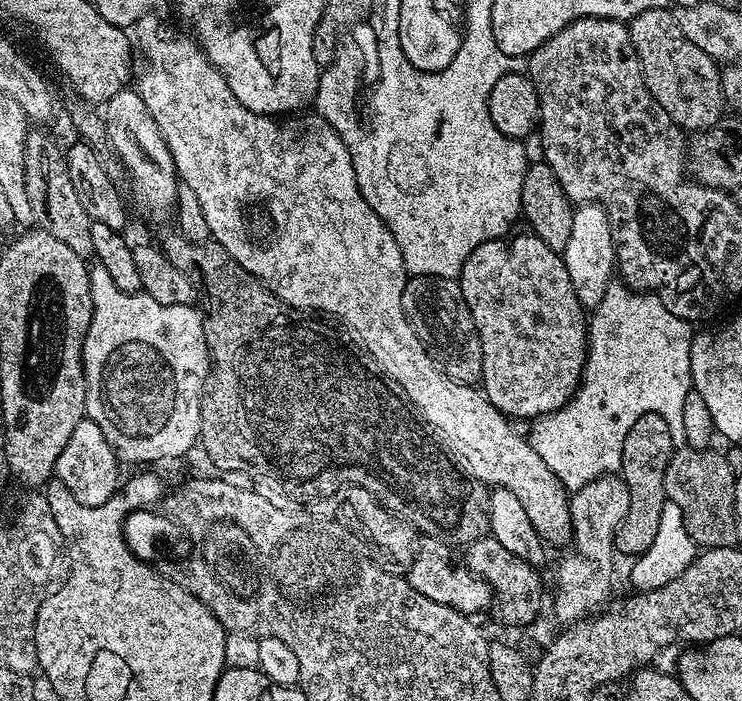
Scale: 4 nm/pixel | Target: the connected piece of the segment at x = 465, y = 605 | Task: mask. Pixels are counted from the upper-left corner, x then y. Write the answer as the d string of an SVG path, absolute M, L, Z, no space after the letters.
M424 538L419 541L416 549L416 557L412 565L406 569L408 584L418 594L426 594L434 602L442 602L454 610L463 612L465 616L472 618L475 612L484 612L493 607L492 587L480 576L476 576L463 559L456 556L457 549L446 540Z

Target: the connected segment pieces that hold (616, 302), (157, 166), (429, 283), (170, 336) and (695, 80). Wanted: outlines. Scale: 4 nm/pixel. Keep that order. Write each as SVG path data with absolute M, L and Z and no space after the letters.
M620 282L609 284L606 294L602 294L602 302L598 302L598 306L590 312L588 357L580 376L580 387L557 412L535 417L531 421L532 429L526 432L527 442L534 454L546 462L565 488L575 490L600 476L615 473L622 458L622 442L626 442L630 426L634 426L642 414L653 412L666 418L672 437L680 438L684 432L684 407L688 404L688 392L690 396L693 391L690 370L693 335L693 325L670 314L670 310L666 310L656 296L635 291Z
M131 87L120 89L114 98L105 100L102 105L104 125L108 131L108 143L111 151L115 153L121 164L127 179L132 180L132 192L136 200L152 216L164 216L171 213L176 207L176 189L178 177L174 158L154 122L154 118L148 113L146 102Z
M413 276L405 279L402 306L408 325L418 334L428 355L440 369L460 384L475 385L482 377L482 342L474 326L474 318L462 298L462 290L456 280L437 276Z
M93 263L91 265L88 278L92 295L92 321L84 339L84 381L86 382L84 410L87 419L92 420L98 426L98 430L102 430L102 434L106 436L106 442L110 442L117 457L125 465L128 463L140 464L136 466L148 466L151 465L148 464L151 460L172 460L175 456L186 455L192 447L194 449L197 447L200 438L200 401L206 391L206 381L212 371L212 357L208 355L203 315L190 304L166 306L162 302L154 302L154 298L150 298L143 290L138 292L118 290L118 286L114 286L114 278L110 278L110 274L106 274L106 270L101 264Z
M651 8L638 14L628 24L628 33L650 94L654 94L658 106L670 114L679 128L695 134L720 123L726 112L721 69L717 61L702 54L702 50L682 34L682 26L678 26L668 8Z

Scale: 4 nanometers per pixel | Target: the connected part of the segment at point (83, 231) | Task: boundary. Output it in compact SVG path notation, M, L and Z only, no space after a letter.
M32 130L28 133L23 178L31 215L36 215L35 223L44 231L54 234L58 242L66 242L66 246L70 246L74 254L91 257L90 226L93 221L86 214L86 206L82 206L82 198L78 198L74 178L70 178L65 149L59 148L44 130Z

